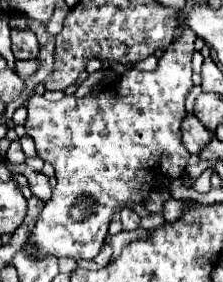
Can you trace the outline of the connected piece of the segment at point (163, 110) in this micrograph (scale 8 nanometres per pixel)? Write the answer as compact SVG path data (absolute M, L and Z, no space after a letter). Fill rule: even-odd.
M185 27L181 39L173 41L173 43L165 49L165 53L163 53L163 57L159 59L159 65L157 65L157 69L155 69L153 73L145 73L145 71L137 71L137 69L127 69L127 71L119 77L119 81L117 81L115 85L105 87L97 97L85 95L85 97L77 99L75 95L71 95L71 97L63 97L61 101L47 101L43 95L33 95L33 97L29 99L29 105L27 105L27 119L25 119L27 135L33 137L37 155L39 155L43 161L47 161L47 163L53 165L53 169L55 169L55 179L57 179L57 185L55 185L55 189L53 189L53 195L51 195L51 199L45 203L45 209L41 211L41 215L39 215L39 219L37 219L37 225L35 225L33 233L29 235L25 247L23 247L23 251L25 251L29 257L33 257L33 259L43 259L43 257L57 257L57 259L61 259L61 257L71 257L71 259L75 259L75 261L77 261L77 259L93 259L93 257L97 257L97 253L101 251L101 247L103 247L103 243L105 243L109 221L111 221L111 217L113 217L113 213L115 213L117 207L121 207L125 201L143 203L143 201L147 199L151 187L161 185L161 183L169 183L169 181L179 179L179 177L183 175L183 171L185 171L185 167L187 167L187 161L189 161L189 151L187 151L187 149L183 147L183 143L181 143L181 121L183 121L183 117L185 117L185 97L187 97L187 93L189 93L191 87L193 87L193 81L191 81L191 55L193 55L193 43L195 43L195 39L197 39L197 35L195 35L191 29Z

